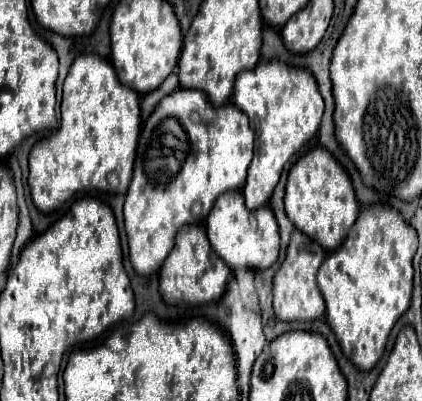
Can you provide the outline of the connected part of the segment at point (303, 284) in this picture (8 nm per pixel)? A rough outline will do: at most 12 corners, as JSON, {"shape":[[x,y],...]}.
{"shape":[[299,230],[273,282],[287,322],[325,314],[315,280],[325,250]]}

